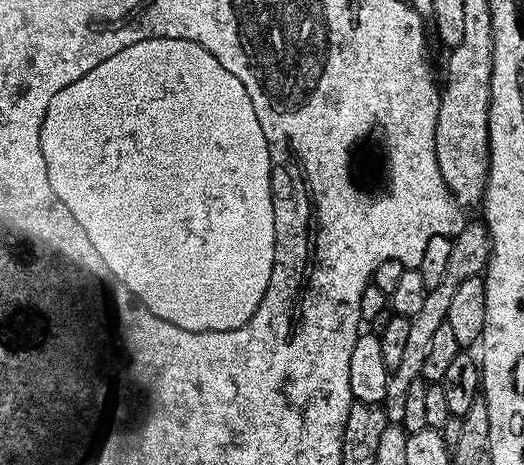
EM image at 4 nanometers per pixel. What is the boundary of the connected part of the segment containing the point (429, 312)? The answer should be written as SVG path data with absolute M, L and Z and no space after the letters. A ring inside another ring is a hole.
M468 220L467 225L461 227L457 236L451 238L445 275L441 275L441 283L437 283L437 287L428 289L425 295L425 304L422 305L421 311L417 311L417 315L411 317L409 335L405 342L405 351L401 363L388 376L385 399L381 403L383 410L387 413L388 422L402 422L405 415L405 391L409 391L413 379L417 379L422 374L425 359L428 357L430 349L433 348L433 334L437 332L437 327L441 327L441 323L447 319L449 299L453 299L453 291L457 291L457 287L461 287L461 283L465 283L465 279L480 276L486 270L487 261L490 257L491 236L482 220Z

